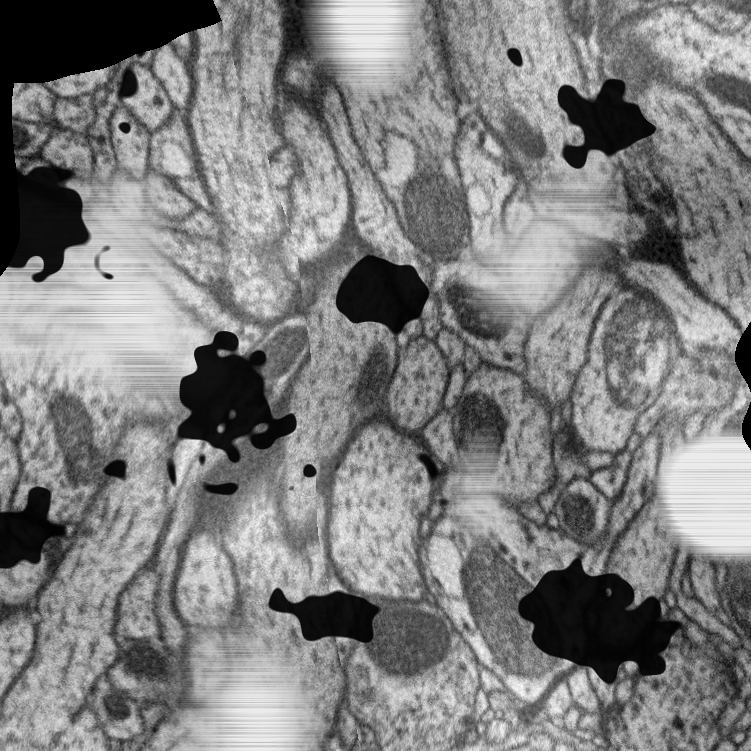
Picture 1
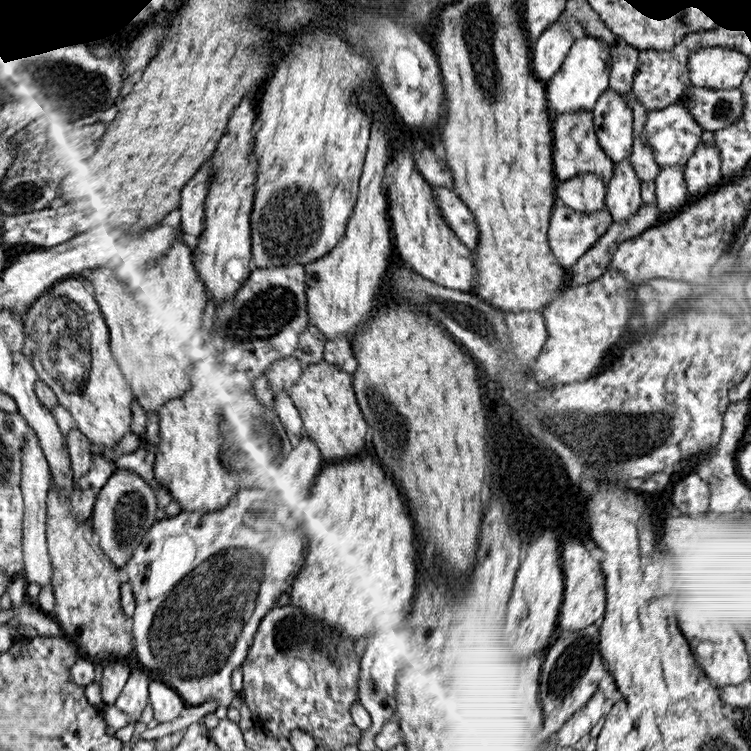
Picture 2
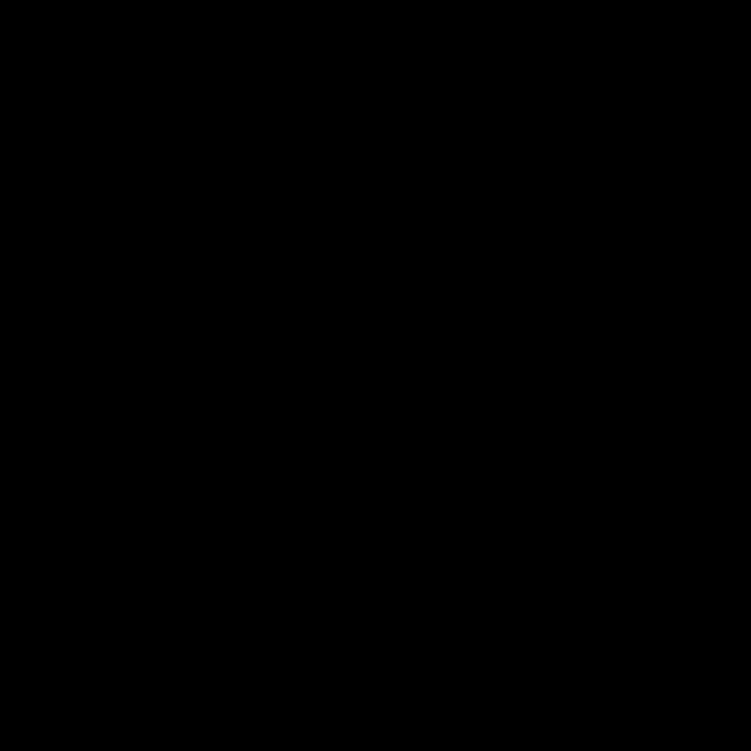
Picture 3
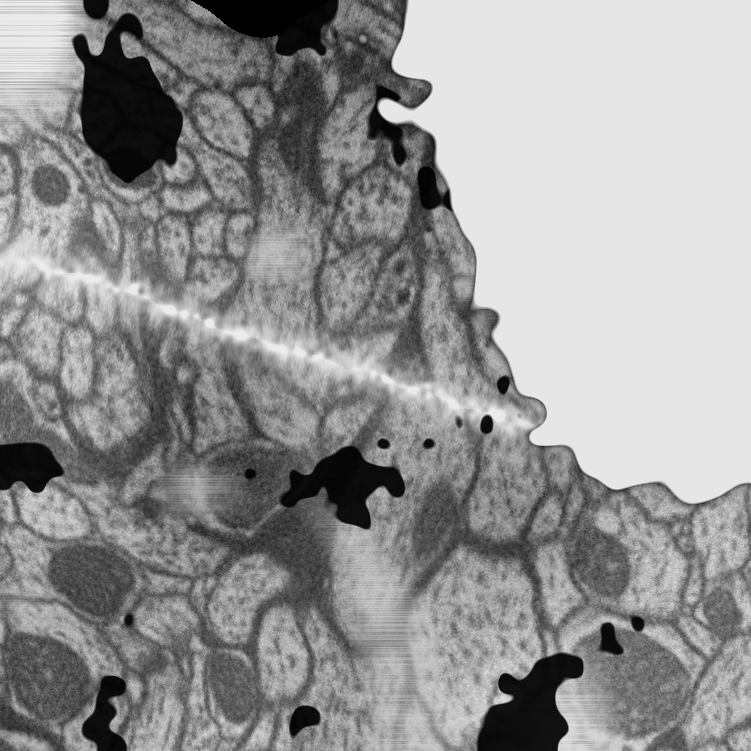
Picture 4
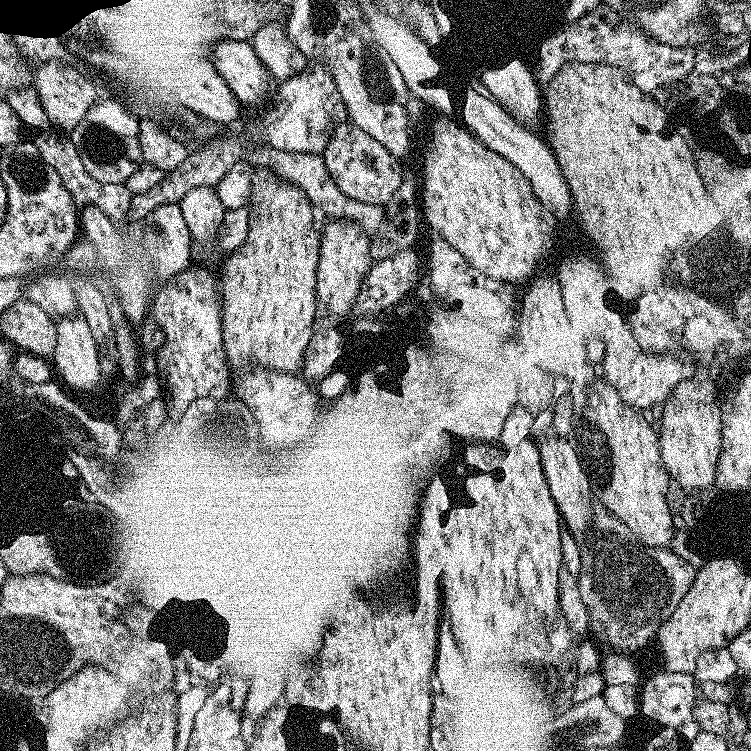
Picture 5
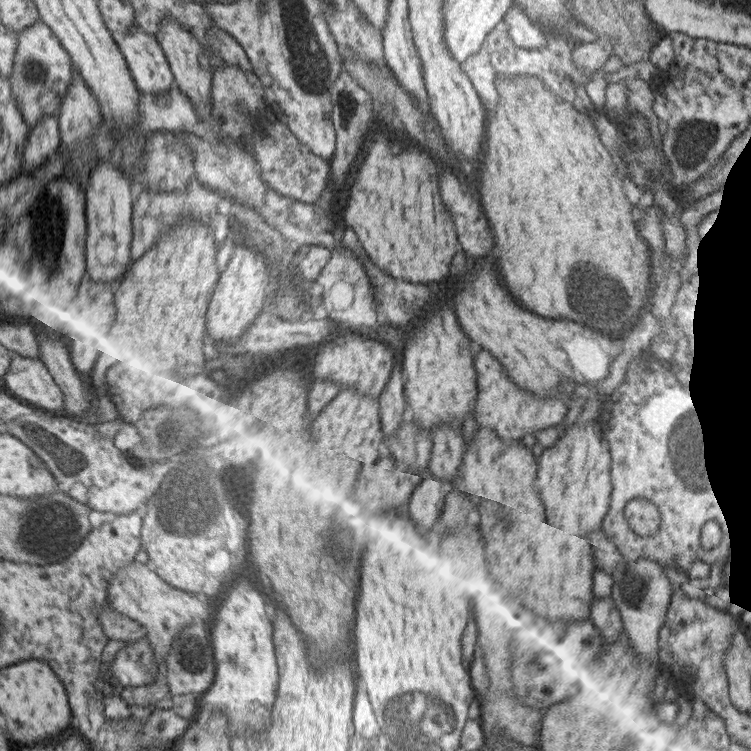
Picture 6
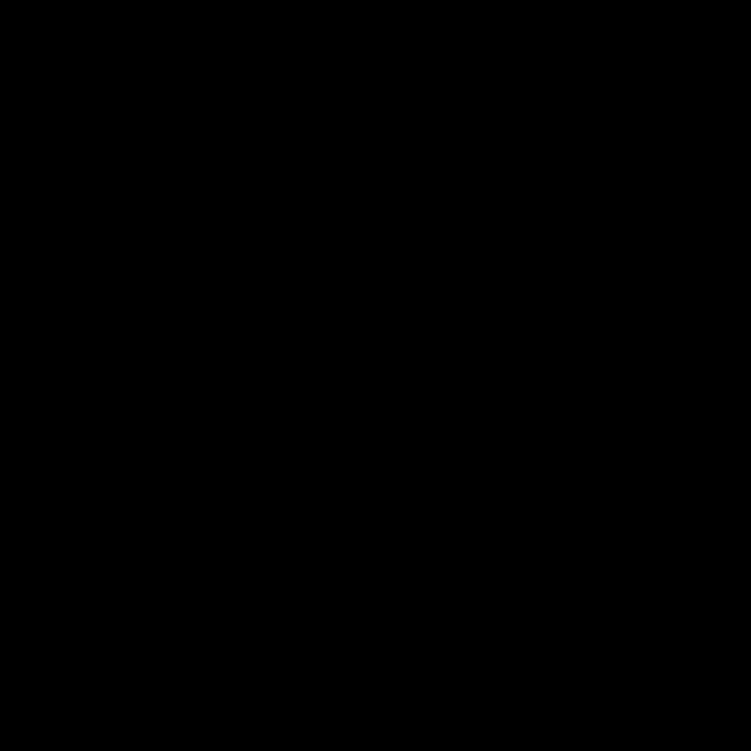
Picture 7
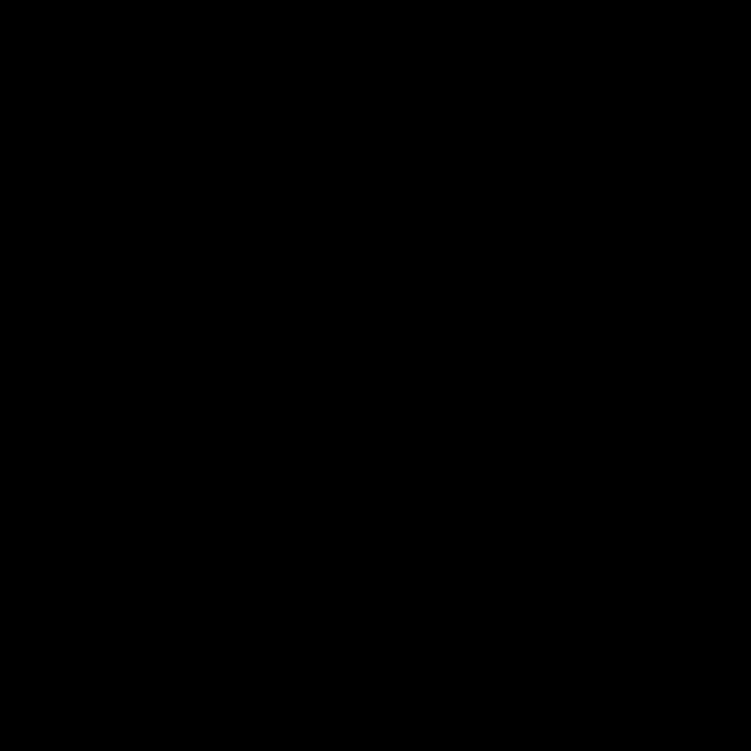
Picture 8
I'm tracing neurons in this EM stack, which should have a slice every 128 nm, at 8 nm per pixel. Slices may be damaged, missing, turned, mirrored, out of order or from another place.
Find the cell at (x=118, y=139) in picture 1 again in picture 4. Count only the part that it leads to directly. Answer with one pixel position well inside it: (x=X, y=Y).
(x=179, y=167)

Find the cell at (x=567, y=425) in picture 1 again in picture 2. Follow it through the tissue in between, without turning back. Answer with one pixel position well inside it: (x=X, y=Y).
(x=140, y=462)

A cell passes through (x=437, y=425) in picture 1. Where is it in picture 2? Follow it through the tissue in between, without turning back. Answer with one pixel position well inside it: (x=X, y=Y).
(x=304, y=463)

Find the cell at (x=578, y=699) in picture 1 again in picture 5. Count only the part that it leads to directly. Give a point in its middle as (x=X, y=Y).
(x=713, y=665)

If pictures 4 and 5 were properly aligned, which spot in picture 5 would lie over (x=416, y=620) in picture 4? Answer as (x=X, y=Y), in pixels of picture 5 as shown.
(x=409, y=518)

